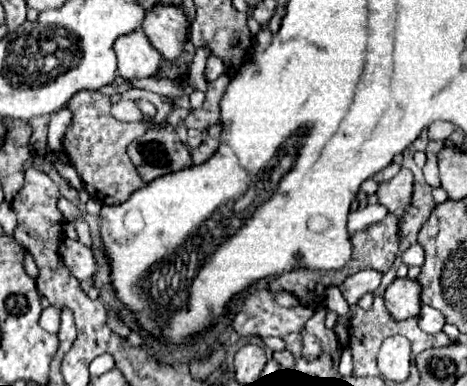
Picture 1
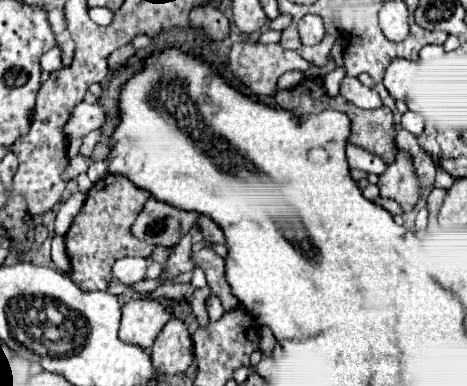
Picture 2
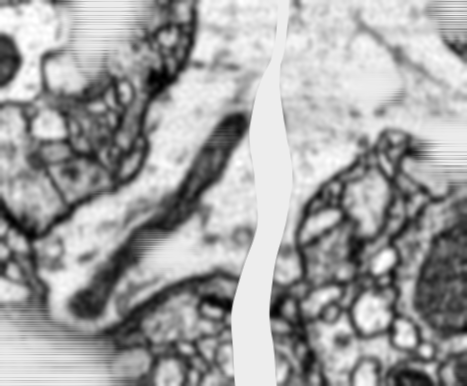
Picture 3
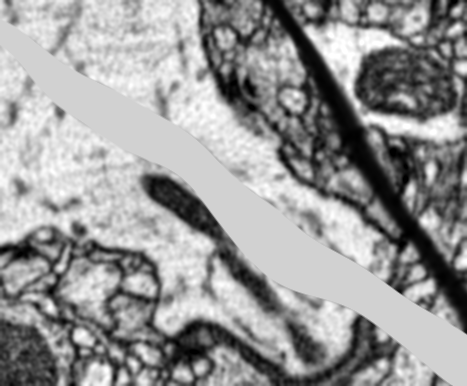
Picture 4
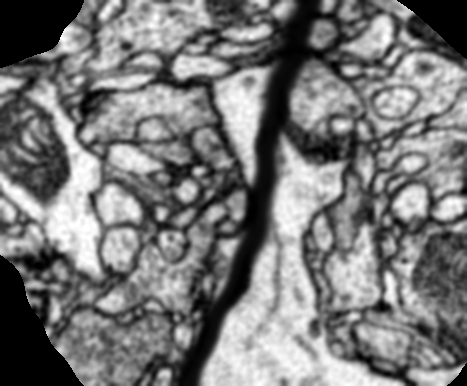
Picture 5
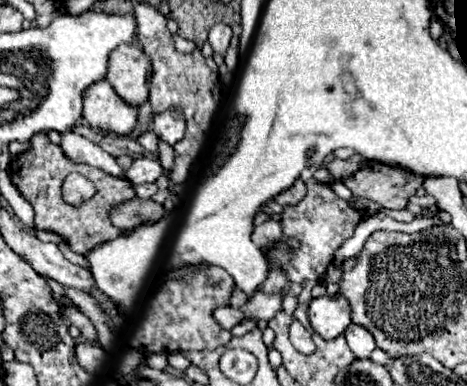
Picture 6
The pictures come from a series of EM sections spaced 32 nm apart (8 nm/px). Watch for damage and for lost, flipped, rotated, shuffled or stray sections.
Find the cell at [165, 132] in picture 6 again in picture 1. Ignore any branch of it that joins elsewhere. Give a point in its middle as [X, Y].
[214, 68]

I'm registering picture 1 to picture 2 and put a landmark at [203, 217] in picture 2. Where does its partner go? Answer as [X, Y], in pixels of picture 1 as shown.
[201, 163]

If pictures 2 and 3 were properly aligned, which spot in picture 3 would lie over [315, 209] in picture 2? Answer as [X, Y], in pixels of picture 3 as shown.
[238, 172]

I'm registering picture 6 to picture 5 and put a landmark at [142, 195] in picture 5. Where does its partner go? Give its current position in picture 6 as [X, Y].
[118, 136]

